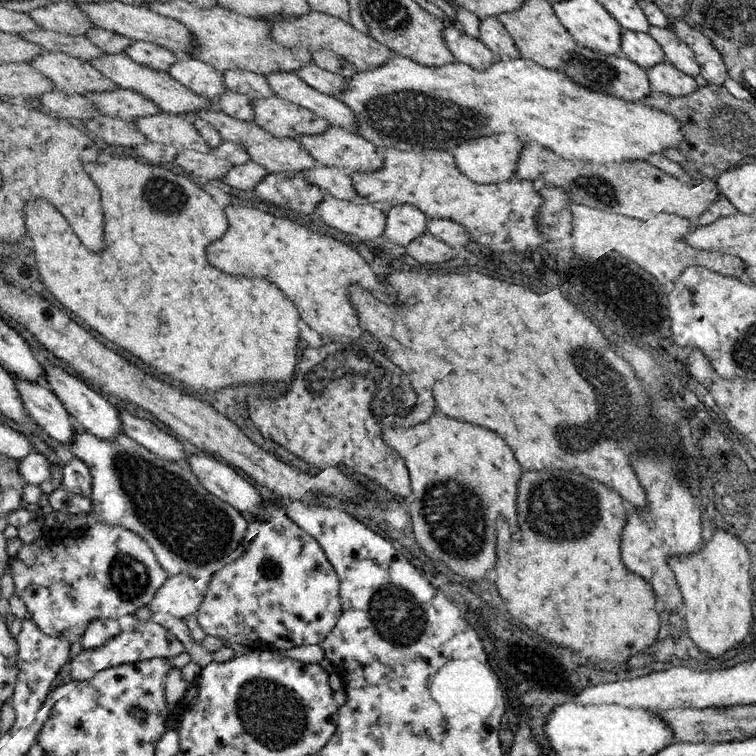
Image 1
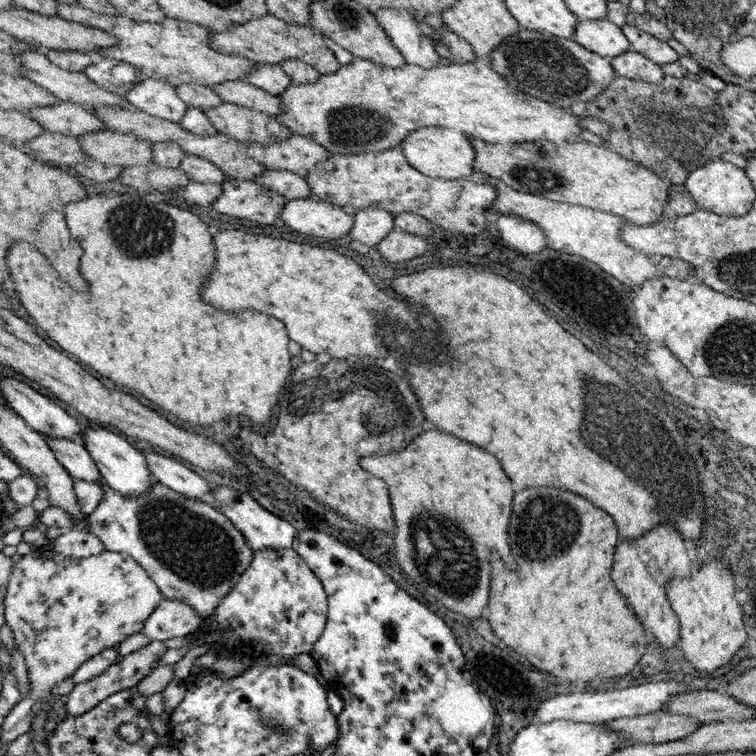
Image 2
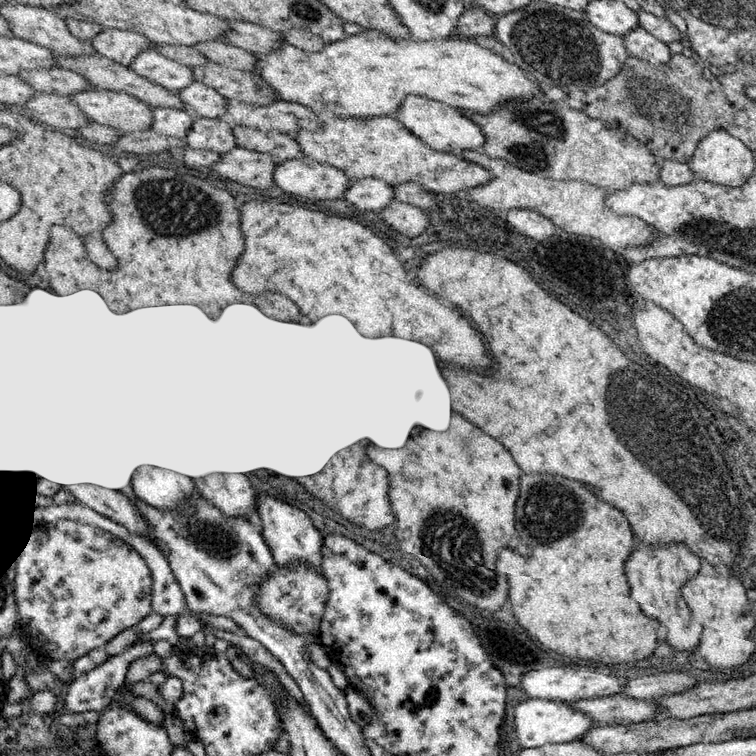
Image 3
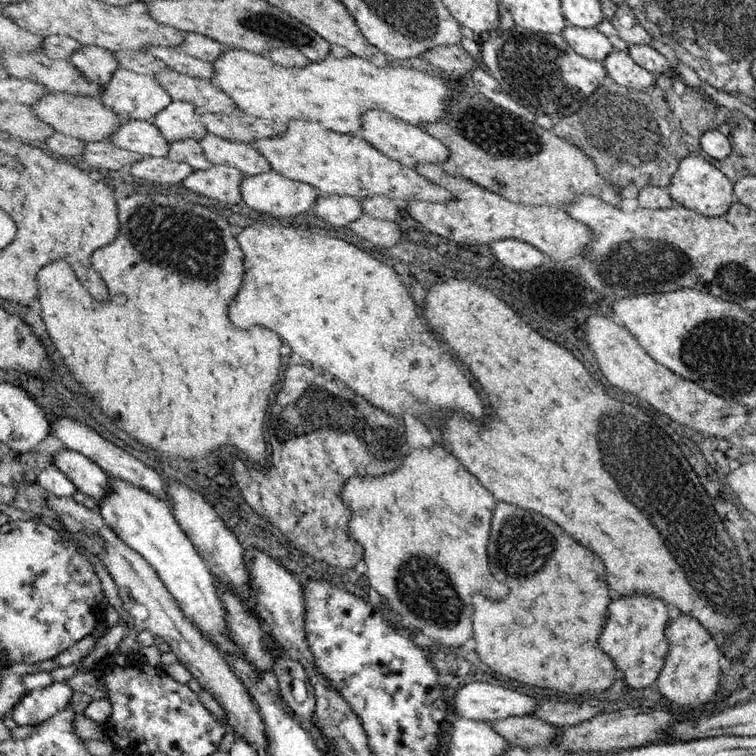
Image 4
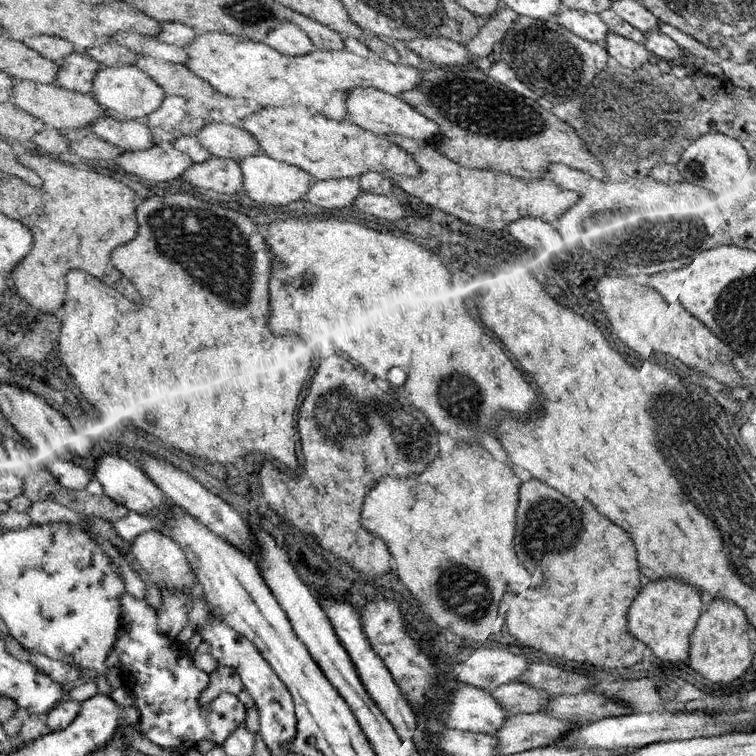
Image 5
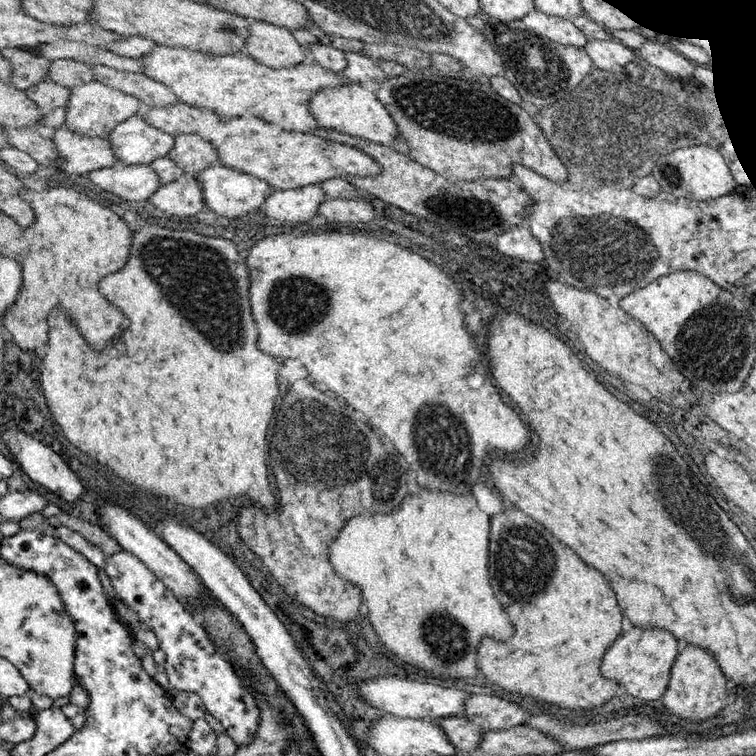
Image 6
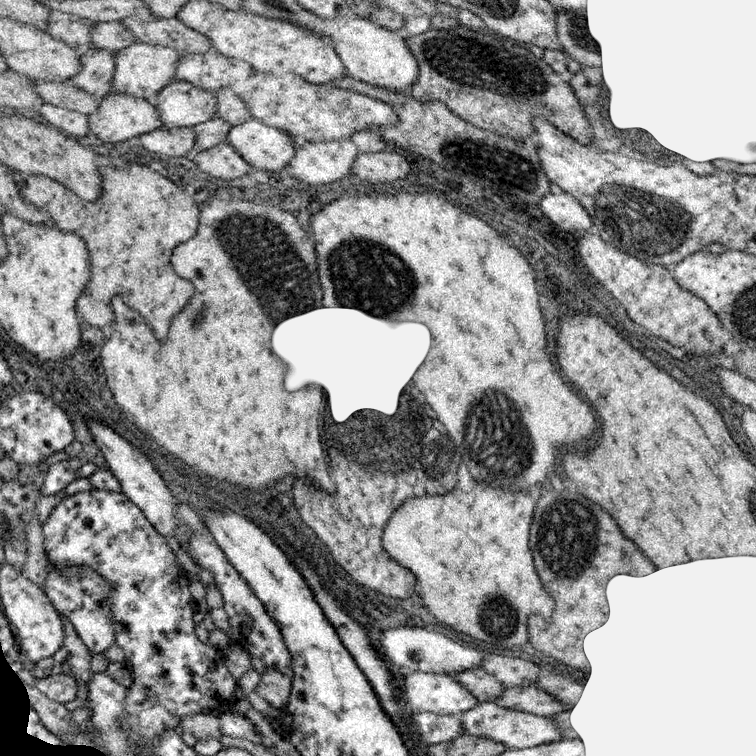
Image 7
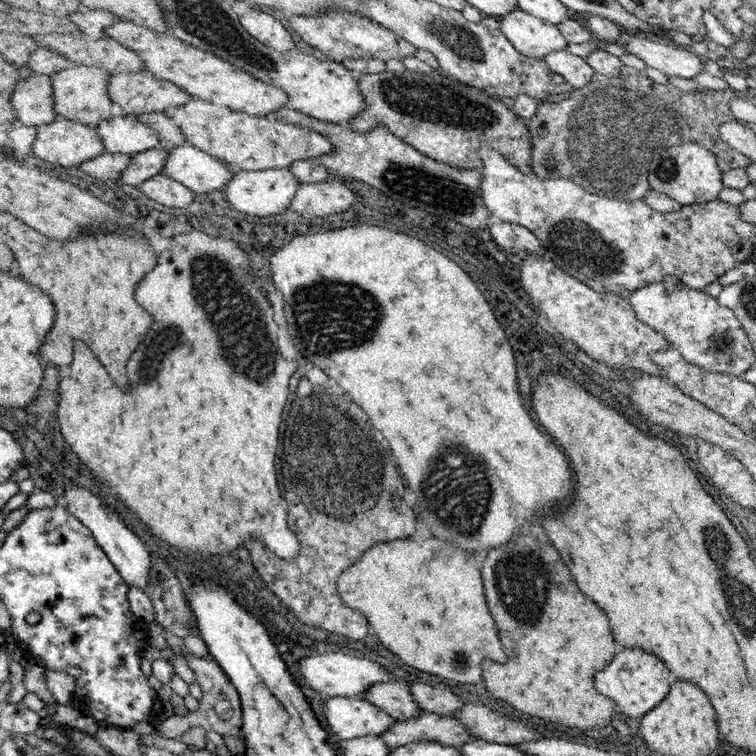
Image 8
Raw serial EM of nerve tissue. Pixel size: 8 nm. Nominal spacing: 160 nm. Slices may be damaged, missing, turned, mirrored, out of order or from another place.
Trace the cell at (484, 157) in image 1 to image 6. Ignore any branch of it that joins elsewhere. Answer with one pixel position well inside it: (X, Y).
(354, 110)

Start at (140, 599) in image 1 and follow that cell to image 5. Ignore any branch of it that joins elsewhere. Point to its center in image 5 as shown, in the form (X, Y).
(58, 593)

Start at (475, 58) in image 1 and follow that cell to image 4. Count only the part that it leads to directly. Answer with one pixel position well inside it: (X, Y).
(400, 7)

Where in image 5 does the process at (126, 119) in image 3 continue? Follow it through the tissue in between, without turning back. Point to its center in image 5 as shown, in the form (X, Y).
(59, 109)

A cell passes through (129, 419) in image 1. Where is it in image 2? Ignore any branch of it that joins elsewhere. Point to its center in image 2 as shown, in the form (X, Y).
(173, 474)

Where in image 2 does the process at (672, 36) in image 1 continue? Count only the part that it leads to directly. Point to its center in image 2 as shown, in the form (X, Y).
(660, 51)

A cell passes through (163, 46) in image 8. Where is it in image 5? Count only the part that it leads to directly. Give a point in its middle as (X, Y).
(239, 68)

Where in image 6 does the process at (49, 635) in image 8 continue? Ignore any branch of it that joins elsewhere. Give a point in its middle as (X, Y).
(131, 718)

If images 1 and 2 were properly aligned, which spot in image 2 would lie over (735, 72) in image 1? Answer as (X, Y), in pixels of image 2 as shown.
(712, 56)

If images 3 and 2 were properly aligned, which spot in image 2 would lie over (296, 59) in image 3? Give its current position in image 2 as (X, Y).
(281, 88)

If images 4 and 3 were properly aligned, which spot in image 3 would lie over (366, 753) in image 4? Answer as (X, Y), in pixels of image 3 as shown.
(406, 734)

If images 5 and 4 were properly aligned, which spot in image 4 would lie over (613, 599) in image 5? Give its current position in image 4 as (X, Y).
(577, 633)

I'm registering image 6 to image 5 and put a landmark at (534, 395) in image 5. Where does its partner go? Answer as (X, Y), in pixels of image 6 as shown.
(507, 415)

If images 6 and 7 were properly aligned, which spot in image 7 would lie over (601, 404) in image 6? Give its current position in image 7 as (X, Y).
(647, 370)

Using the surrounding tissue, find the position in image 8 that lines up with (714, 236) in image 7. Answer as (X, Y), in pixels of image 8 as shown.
(669, 270)

